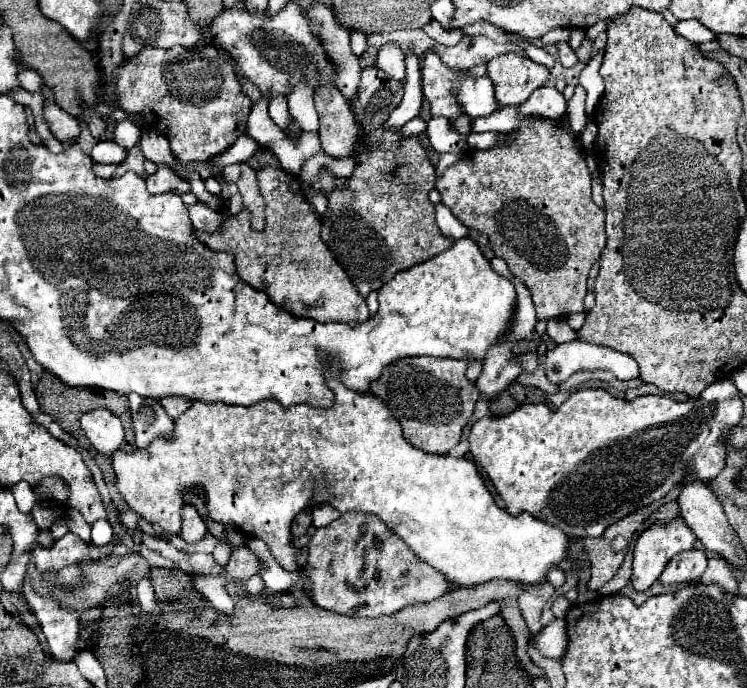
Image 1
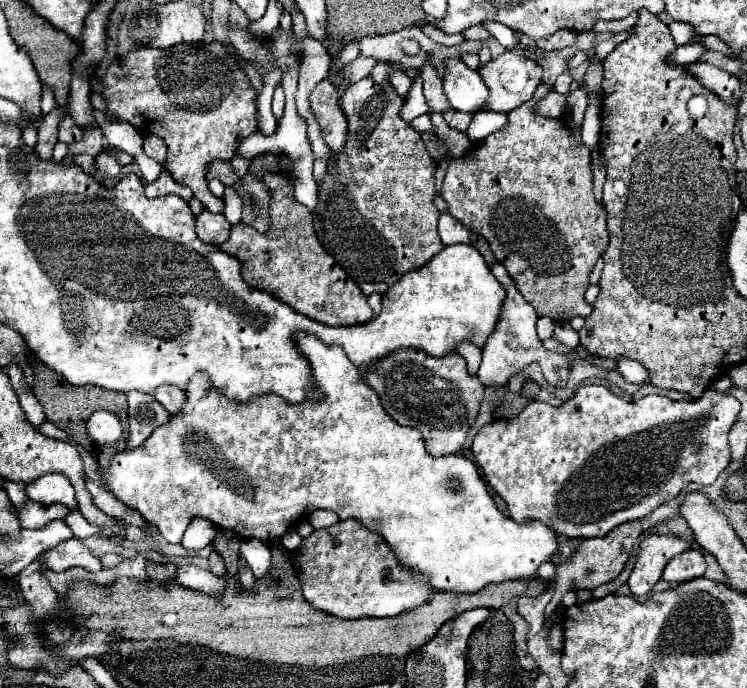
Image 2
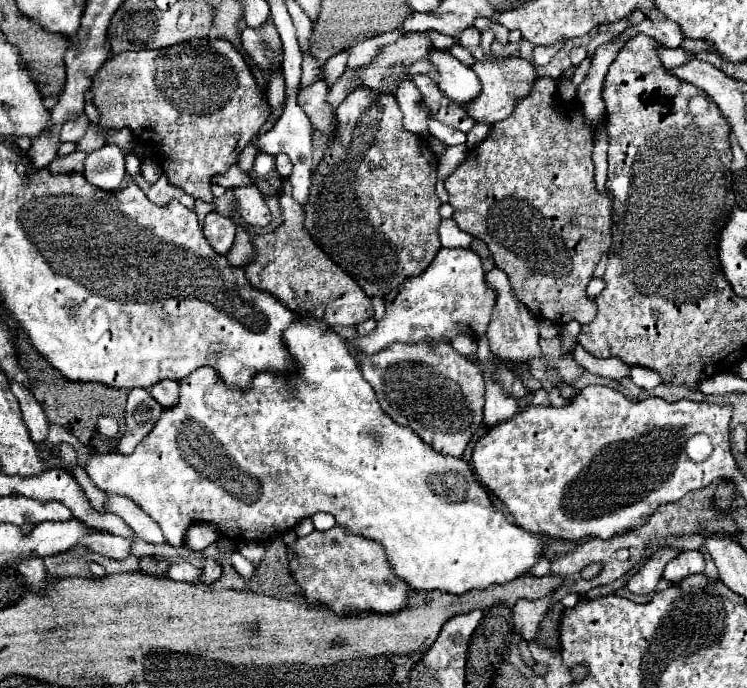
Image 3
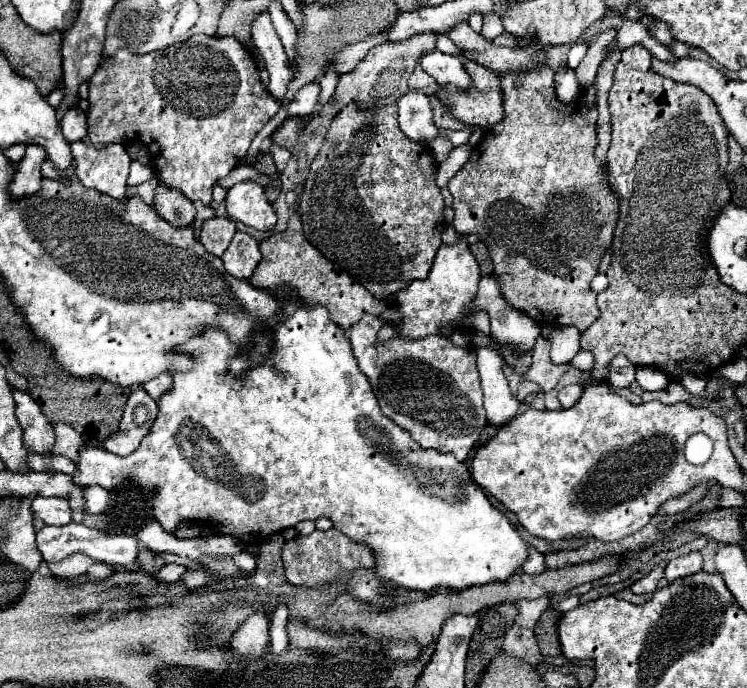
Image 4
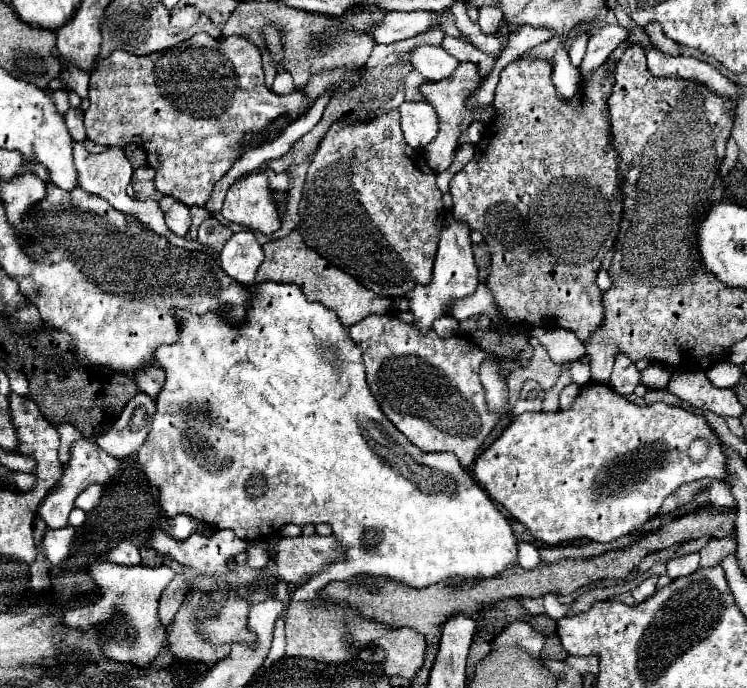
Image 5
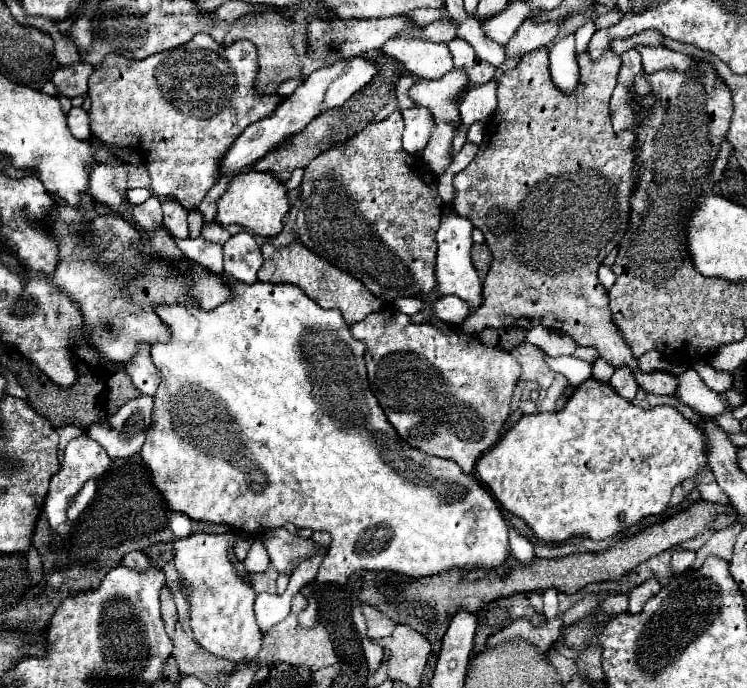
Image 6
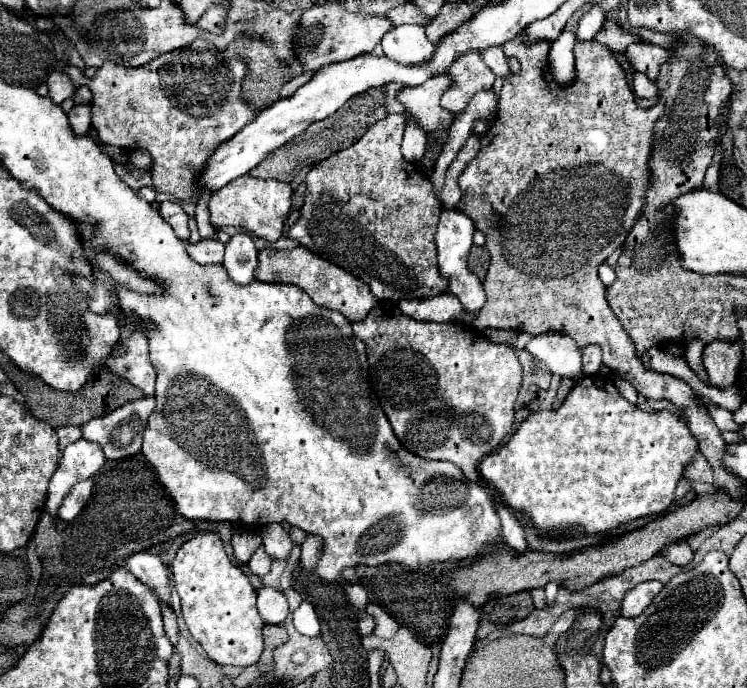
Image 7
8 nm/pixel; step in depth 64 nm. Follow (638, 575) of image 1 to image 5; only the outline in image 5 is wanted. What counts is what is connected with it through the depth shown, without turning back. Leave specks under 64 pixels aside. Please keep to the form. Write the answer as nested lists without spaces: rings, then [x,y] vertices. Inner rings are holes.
[[[650,576],[650,578],[646,578],[642,584],[638,584],[638,586],[632,590],[632,596],[636,598],[636,602],[642,602],[642,600],[650,598],[650,596],[656,592],[656,582],[658,582],[658,576]]]

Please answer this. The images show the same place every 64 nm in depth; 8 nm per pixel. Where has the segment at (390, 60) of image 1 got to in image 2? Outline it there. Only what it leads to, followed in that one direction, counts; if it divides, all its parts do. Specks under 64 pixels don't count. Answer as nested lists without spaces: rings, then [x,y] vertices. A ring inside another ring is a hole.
[[[394,70],[394,74],[390,74],[390,82],[392,82],[392,86],[396,88],[396,92],[404,98],[406,94],[408,94],[408,90],[410,90],[410,76],[406,74],[406,70]]]

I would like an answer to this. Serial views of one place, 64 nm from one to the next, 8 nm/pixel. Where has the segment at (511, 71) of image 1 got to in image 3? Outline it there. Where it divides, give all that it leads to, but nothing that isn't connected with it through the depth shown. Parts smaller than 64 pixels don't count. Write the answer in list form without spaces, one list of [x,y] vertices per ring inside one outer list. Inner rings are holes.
[[[510,56],[510,58],[504,58],[502,62],[476,62],[472,70],[478,74],[482,82],[482,94],[468,106],[468,114],[474,120],[484,120],[490,124],[508,118],[514,106],[518,104],[518,100],[524,98],[528,90],[532,90],[532,82],[538,78],[534,64],[520,56]]]

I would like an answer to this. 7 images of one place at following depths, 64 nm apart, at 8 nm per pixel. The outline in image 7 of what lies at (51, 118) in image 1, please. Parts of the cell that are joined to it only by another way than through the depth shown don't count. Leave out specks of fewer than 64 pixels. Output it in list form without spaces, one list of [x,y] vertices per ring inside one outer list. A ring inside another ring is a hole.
[[[88,104],[74,106],[68,112],[68,120],[70,120],[70,128],[74,130],[74,134],[86,136],[86,132],[90,130],[90,106]]]

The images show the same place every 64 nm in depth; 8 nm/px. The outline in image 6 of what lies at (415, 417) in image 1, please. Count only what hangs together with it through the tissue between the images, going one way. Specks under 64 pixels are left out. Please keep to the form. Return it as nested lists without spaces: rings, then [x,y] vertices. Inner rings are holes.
[[[384,306],[382,310],[392,312],[374,312],[368,314],[366,320],[350,326],[352,336],[366,344],[364,360],[368,366],[368,382],[378,404],[410,446],[432,456],[452,458],[466,474],[470,474],[476,460],[498,440],[500,428],[510,414],[512,390],[520,376],[518,362],[508,352],[484,346],[474,336],[468,336],[454,326],[448,326],[442,332],[430,322],[412,324],[410,316],[394,312],[394,306]]]

